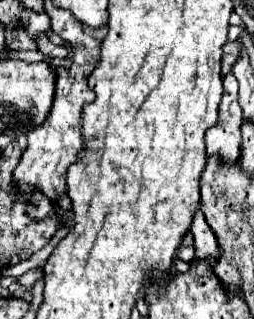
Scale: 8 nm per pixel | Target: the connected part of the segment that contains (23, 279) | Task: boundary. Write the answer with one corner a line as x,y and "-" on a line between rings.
35,269
35,270
29,270
28,272
26,272
25,274
23,274
21,277
17,278
17,282
19,284
21,284
22,286
26,287
26,288
30,288
32,287
32,285
40,279
44,278
44,274
42,271
40,271
39,269

